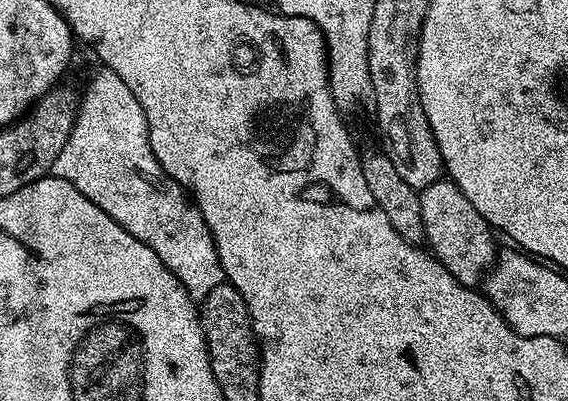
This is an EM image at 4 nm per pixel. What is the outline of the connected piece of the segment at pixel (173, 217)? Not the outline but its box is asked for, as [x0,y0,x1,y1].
[52,70,226,301]

